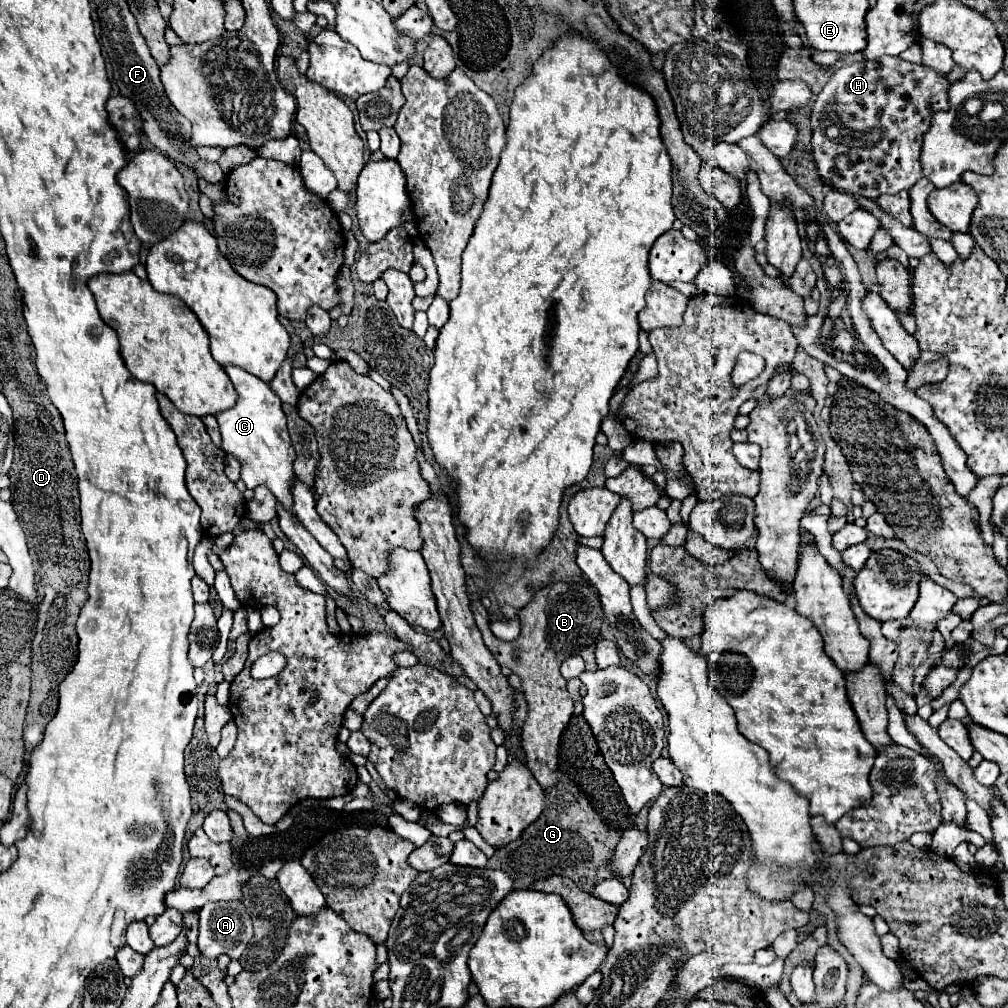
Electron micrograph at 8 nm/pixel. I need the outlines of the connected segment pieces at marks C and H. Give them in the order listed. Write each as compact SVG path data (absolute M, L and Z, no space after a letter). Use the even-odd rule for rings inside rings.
M228 365L224 369L238 391L238 401L232 409L216 415L216 419L220 423L220 433L222 433L222 449L240 459L242 481L246 483L248 489L266 485L272 491L272 495L276 497L276 501L286 511L294 513L292 511L292 505L294 505L292 489L294 489L296 473L294 473L292 463L296 459L296 453L294 453L294 447L292 447L292 441L288 435L282 401L272 391L272 387L268 383L260 381L252 373L240 369L240 367L234 367L234 365L232 367Z
M880 57L876 61L862 61L846 65L834 71L832 79L820 91L812 107L812 155L818 167L818 175L824 185L843 187L845 191L876 199L880 195L892 195L902 189L910 189L924 177L920 163L922 135L928 131L934 113L948 109L948 81L926 65L914 65L900 57ZM826 129L840 129L838 137L828 137ZM834 139L870 139L870 147L858 147L840 143Z

